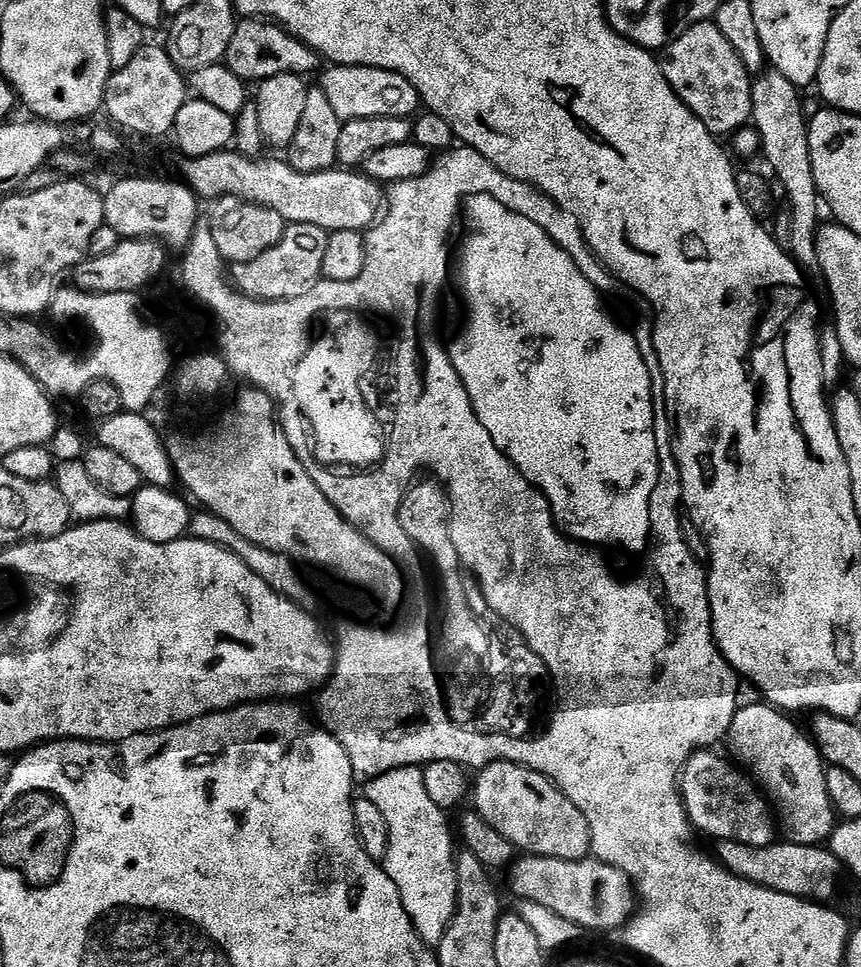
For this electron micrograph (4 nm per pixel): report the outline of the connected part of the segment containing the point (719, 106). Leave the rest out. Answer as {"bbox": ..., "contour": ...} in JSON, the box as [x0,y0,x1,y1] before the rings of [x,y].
{"bbox":[660,22,753,138],"contour":[[[714,22],[695,24],[693,28],[683,32],[673,44],[663,49],[660,69],[664,71],[666,82],[670,82],[677,98],[712,131],[713,136],[724,138],[727,132],[735,134],[751,121],[753,77],[743,64],[740,55],[734,53],[734,48],[723,37],[721,30]]]}

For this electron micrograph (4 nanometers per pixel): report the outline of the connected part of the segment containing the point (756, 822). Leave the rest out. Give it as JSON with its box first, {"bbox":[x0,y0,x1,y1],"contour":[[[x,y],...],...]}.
{"bbox":[680,750,778,848],"contour":[[[712,750],[696,752],[680,773],[680,799],[684,801],[693,829],[697,833],[705,832],[713,836],[716,842],[733,840],[751,848],[777,843],[778,820],[761,789],[735,763],[727,764],[714,753]]]}

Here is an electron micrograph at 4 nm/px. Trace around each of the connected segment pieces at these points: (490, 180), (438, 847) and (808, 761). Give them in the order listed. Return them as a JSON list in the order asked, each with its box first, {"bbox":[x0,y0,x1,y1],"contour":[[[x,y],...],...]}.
[{"bbox":[308,146,593,314],"contour":[[[456,146],[445,151],[443,155],[445,156],[441,160],[439,157],[426,174],[422,174],[422,178],[398,180],[387,189],[386,211],[371,228],[367,229],[367,232],[372,235],[372,240],[364,236],[366,262],[362,266],[362,274],[358,274],[358,278],[348,280],[348,288],[344,288],[345,280],[321,279],[320,282],[324,288],[314,285],[316,296],[312,296],[308,304],[324,304],[324,314],[332,311],[346,311],[344,304],[350,304],[349,311],[366,314],[366,312],[377,313],[380,305],[394,300],[434,300],[436,288],[440,288],[440,272],[444,272],[444,264],[440,264],[440,240],[444,240],[444,236],[454,236],[458,227],[454,212],[462,212],[462,203],[470,196],[490,194],[514,196],[514,204],[520,206],[518,212],[524,212],[524,216],[532,216],[532,220],[536,220],[536,226],[546,230],[551,240],[560,240],[560,244],[564,244],[564,248],[568,248],[572,256],[580,256],[580,260],[584,260],[584,256],[593,256],[584,242],[580,223],[568,212],[560,211],[560,207],[549,200],[543,192],[530,184],[524,184],[520,180],[502,174],[502,170],[498,170],[489,160],[482,158],[482,154],[478,154],[473,148]]]},{"bbox":[366,767,460,946],"contour":[[[404,767],[400,769],[390,770],[389,773],[384,773],[380,777],[376,777],[366,784],[366,799],[370,802],[374,802],[374,806],[378,806],[378,810],[382,810],[382,814],[386,817],[386,826],[390,830],[390,846],[386,850],[384,859],[382,861],[382,867],[388,877],[394,882],[394,886],[398,886],[398,894],[402,898],[402,906],[406,910],[408,917],[412,919],[412,925],[416,928],[416,933],[420,935],[421,940],[429,946],[439,945],[440,939],[444,936],[445,930],[448,929],[448,924],[454,918],[458,907],[458,901],[460,899],[460,879],[456,873],[457,857],[452,856],[452,836],[454,840],[454,834],[448,830],[448,820],[446,817],[445,809],[442,809],[436,805],[434,798],[430,798],[430,794],[426,794],[426,778],[424,777],[423,767]]]},{"bbox":[726,702,838,845],"contour":[[[767,702],[759,703],[737,707],[726,744],[736,755],[735,763],[746,770],[774,805],[783,835],[785,832],[788,835],[785,837],[794,844],[823,845],[838,823],[838,813],[826,790],[824,757],[815,743],[800,733],[791,715]]]}]

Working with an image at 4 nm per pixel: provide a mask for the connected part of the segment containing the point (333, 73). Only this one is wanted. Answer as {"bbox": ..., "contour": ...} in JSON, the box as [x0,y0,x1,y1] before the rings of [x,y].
{"bbox":[318,66,422,122],"contour":[[[328,66],[318,84],[319,91],[330,98],[330,106],[334,106],[334,114],[338,114],[341,122],[361,120],[362,118],[402,118],[415,117],[422,101],[418,90],[405,76],[390,70],[367,68],[362,66]]]}

